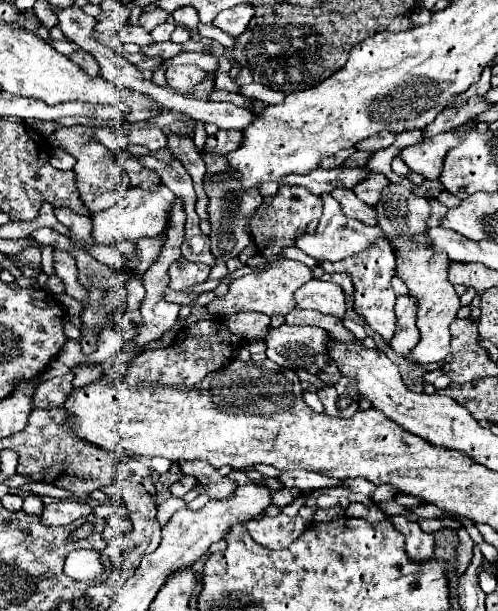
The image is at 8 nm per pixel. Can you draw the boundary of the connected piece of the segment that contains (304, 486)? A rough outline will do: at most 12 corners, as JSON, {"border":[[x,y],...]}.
{"border":[[312,471],[280,473],[284,487],[316,491],[340,487],[344,479],[324,477]]}

